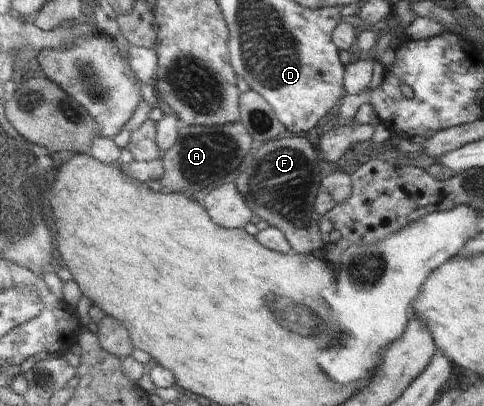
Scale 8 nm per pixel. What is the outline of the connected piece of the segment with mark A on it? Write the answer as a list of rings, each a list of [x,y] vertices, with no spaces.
[[[242,121],[230,125],[180,125],[177,140],[168,151],[162,153],[164,175],[160,179],[170,192],[196,195],[206,187],[218,187],[222,179],[241,168],[242,161],[255,148],[251,135],[246,133]]]

